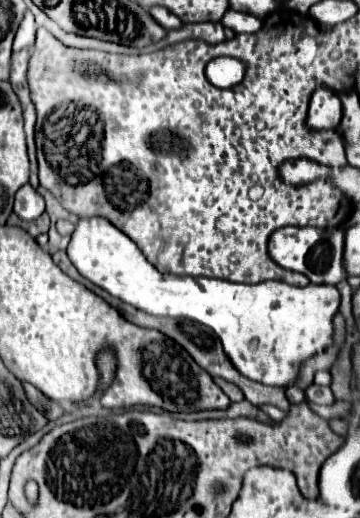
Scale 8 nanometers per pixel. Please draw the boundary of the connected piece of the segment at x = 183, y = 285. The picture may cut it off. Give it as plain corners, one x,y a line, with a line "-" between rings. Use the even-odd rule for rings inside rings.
84,218
78,222
68,244
68,258
84,278
136,310
152,316
190,318
210,326
218,334
232,366
252,382
288,388
306,360
334,344
332,320
340,306
336,286
308,284
298,288
278,280
236,284
162,274
124,232
104,218

